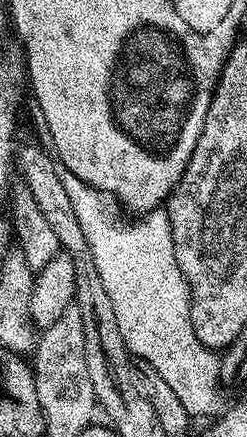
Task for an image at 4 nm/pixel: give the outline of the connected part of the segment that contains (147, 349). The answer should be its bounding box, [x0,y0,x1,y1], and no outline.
[56,161,224,417]

